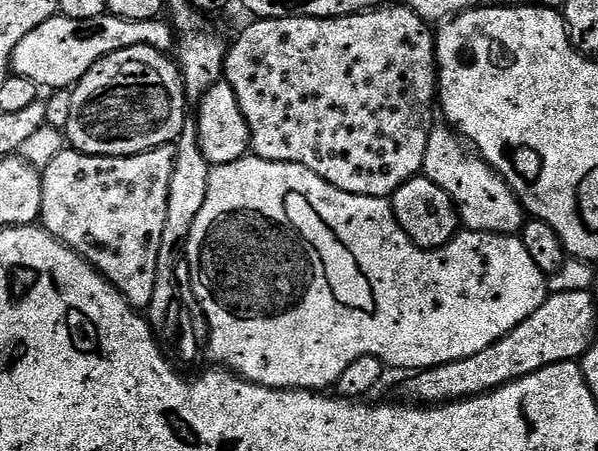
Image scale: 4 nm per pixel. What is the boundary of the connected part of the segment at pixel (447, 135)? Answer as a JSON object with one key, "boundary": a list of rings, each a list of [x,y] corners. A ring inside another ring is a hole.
{"boundary":[[[438,123],[433,126],[428,135],[428,147],[424,147],[424,163],[422,173],[436,183],[454,200],[458,209],[459,222],[472,233],[504,233],[507,235],[521,234],[524,224],[524,210],[522,202],[510,189],[509,183],[490,166],[451,126]]]}

